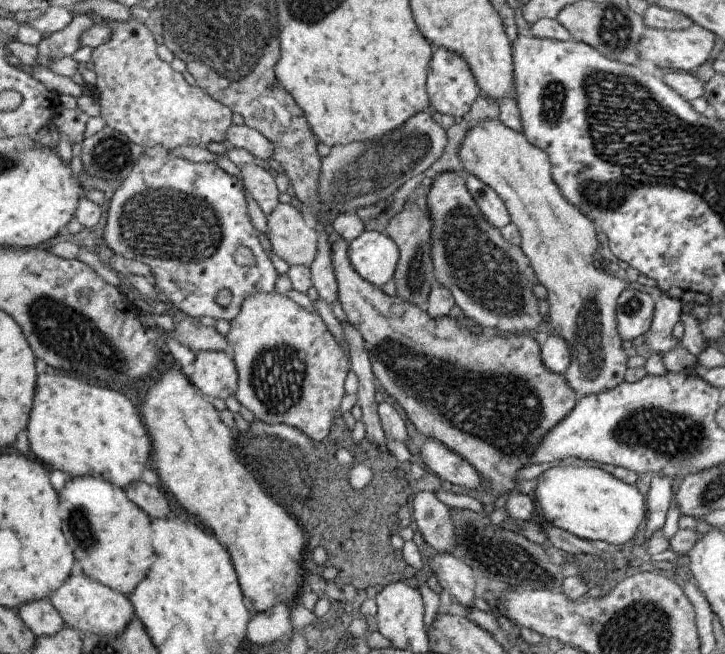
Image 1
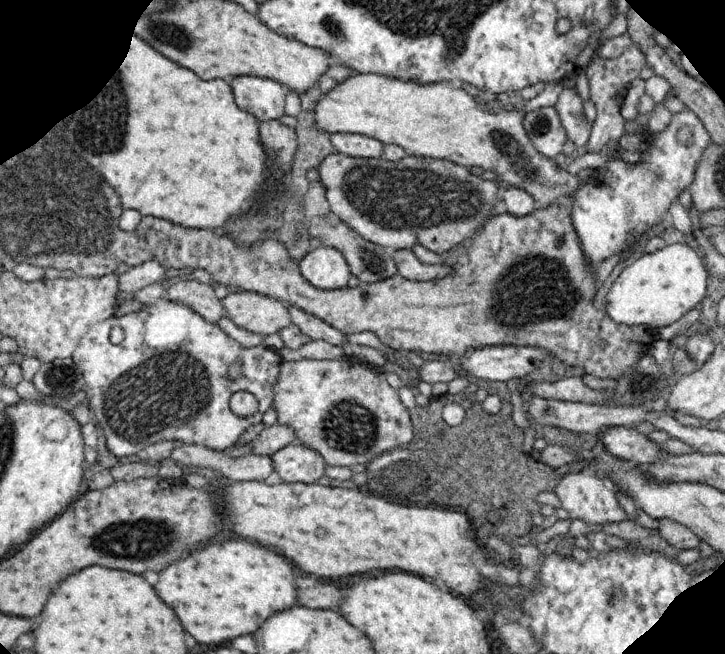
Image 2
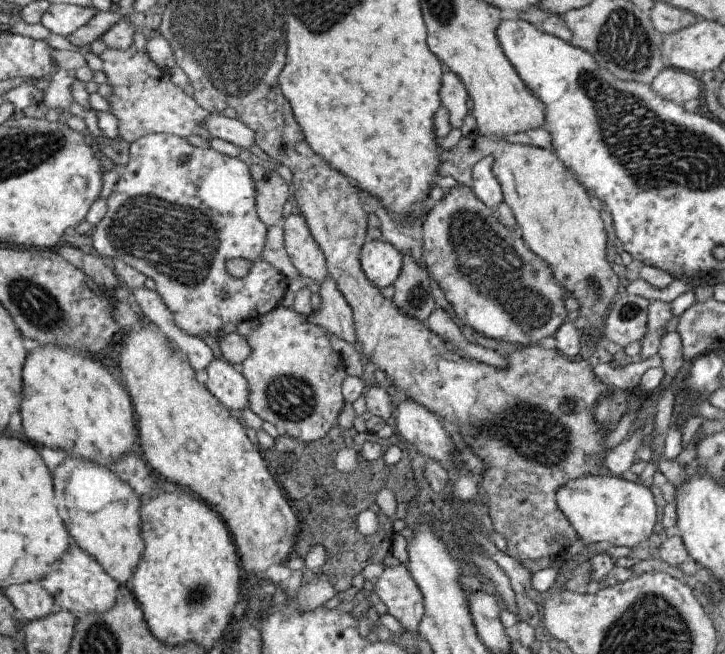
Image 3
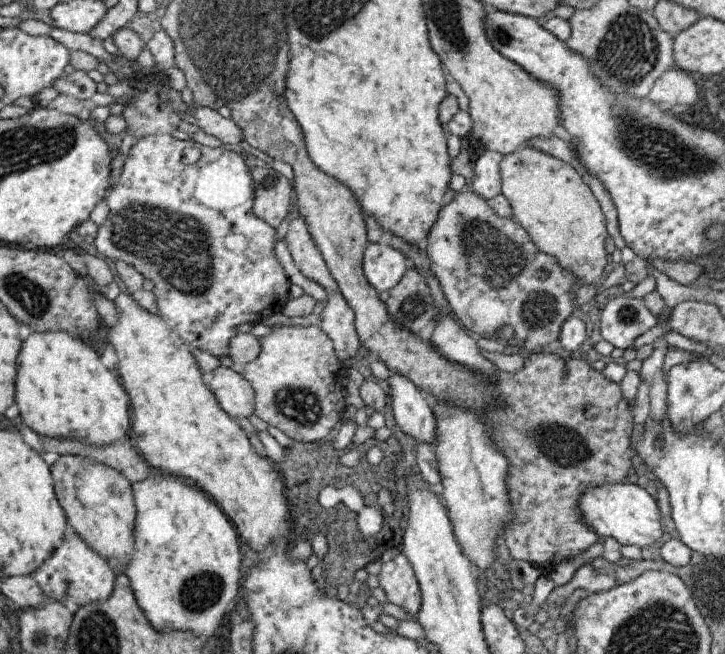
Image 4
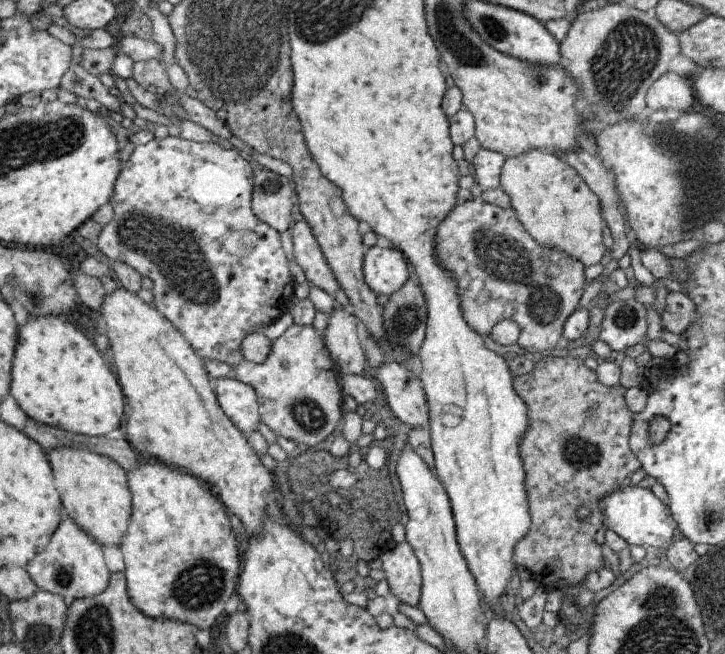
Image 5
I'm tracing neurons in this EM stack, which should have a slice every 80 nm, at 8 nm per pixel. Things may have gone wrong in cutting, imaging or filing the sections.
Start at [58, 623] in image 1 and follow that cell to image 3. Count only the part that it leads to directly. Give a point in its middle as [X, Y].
[33, 601]

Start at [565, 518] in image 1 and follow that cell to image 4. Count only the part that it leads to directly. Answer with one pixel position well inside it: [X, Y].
[625, 512]

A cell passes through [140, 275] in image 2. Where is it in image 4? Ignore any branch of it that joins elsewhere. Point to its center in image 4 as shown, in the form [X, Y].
[209, 120]

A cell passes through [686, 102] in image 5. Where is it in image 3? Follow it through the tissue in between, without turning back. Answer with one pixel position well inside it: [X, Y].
[676, 85]

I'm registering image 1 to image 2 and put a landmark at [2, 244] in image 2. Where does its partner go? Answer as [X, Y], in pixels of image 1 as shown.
[164, 15]

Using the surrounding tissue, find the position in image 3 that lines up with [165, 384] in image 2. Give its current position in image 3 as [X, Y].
[182, 229]

